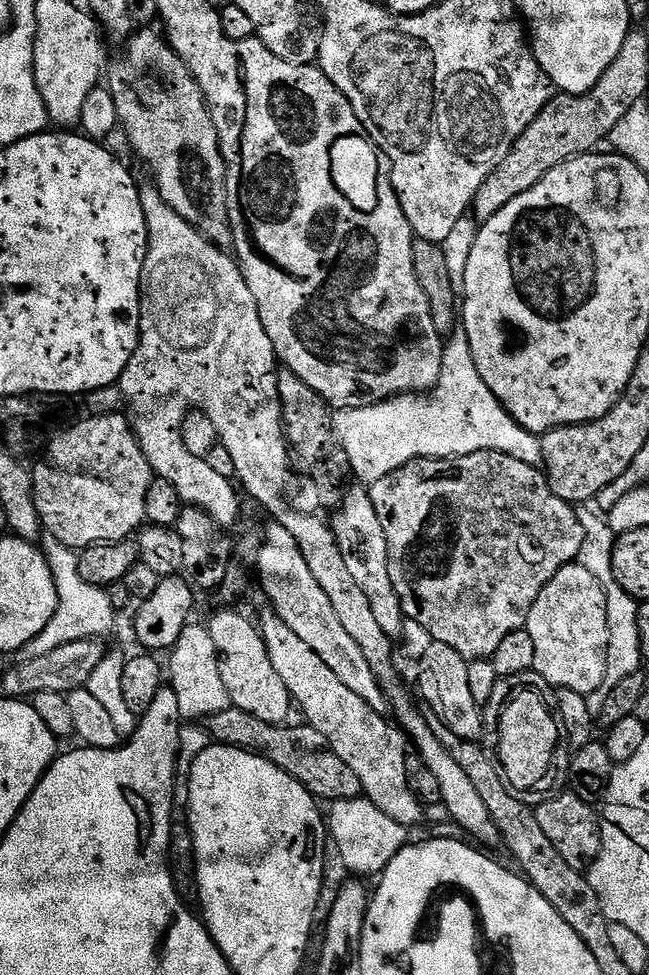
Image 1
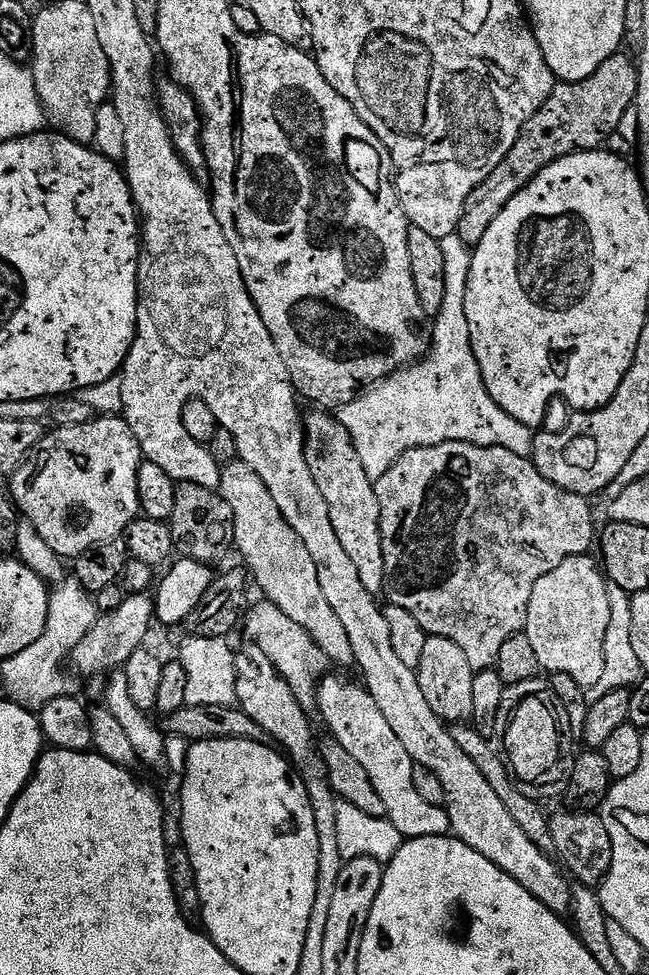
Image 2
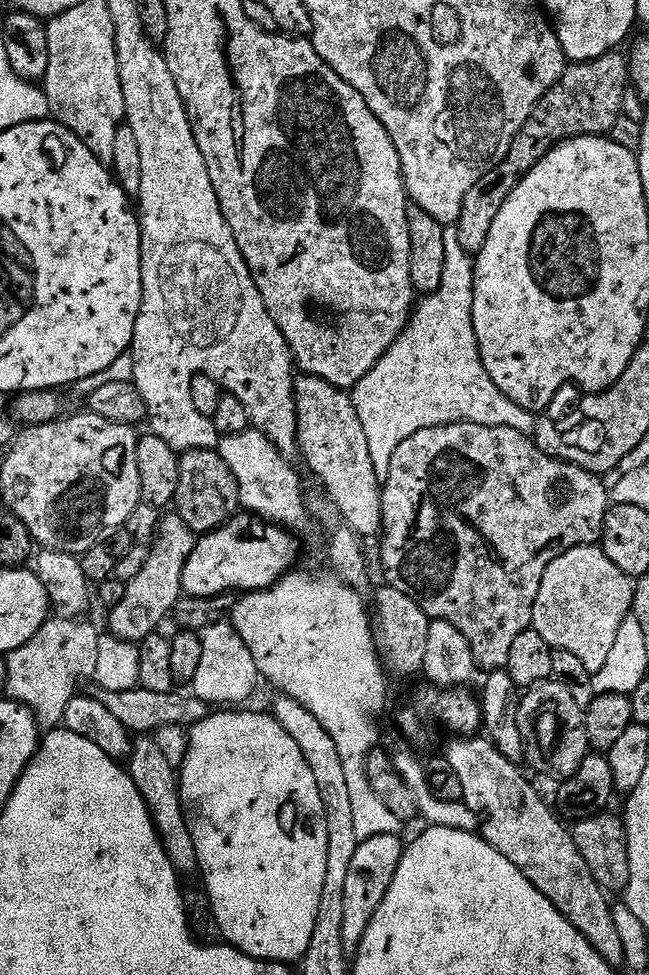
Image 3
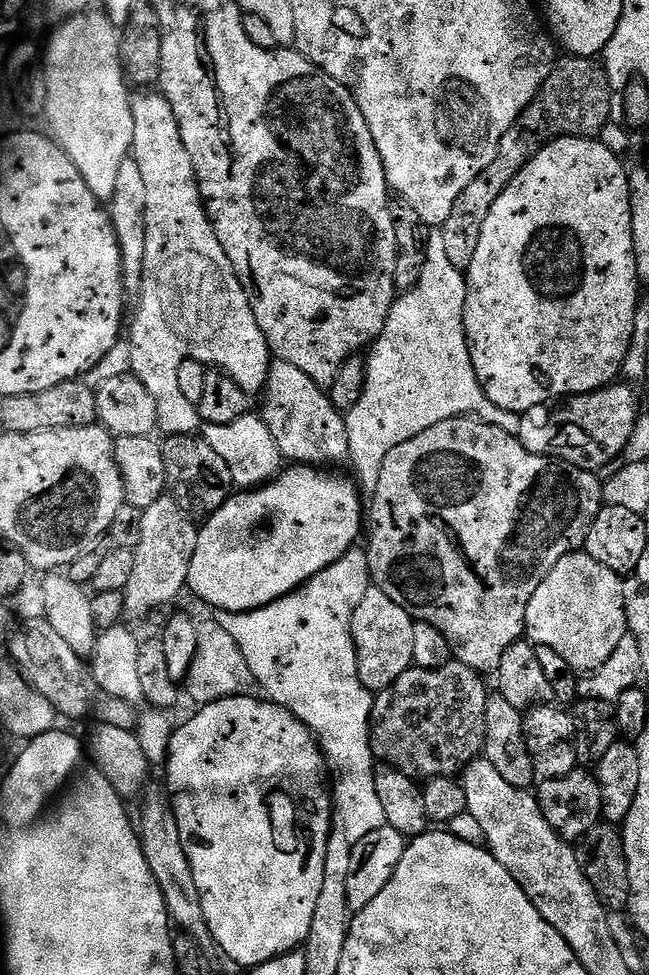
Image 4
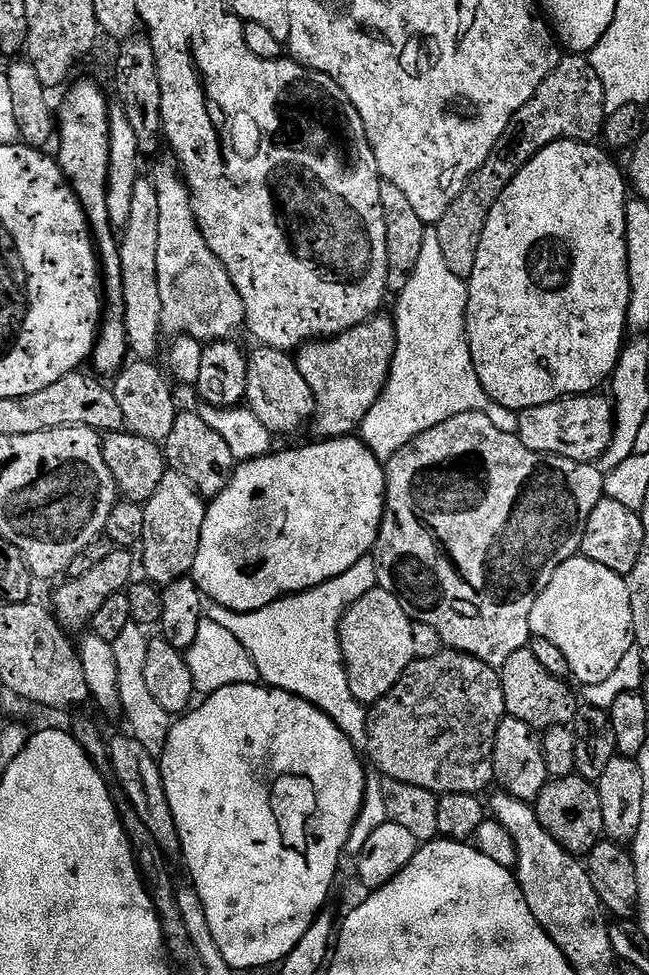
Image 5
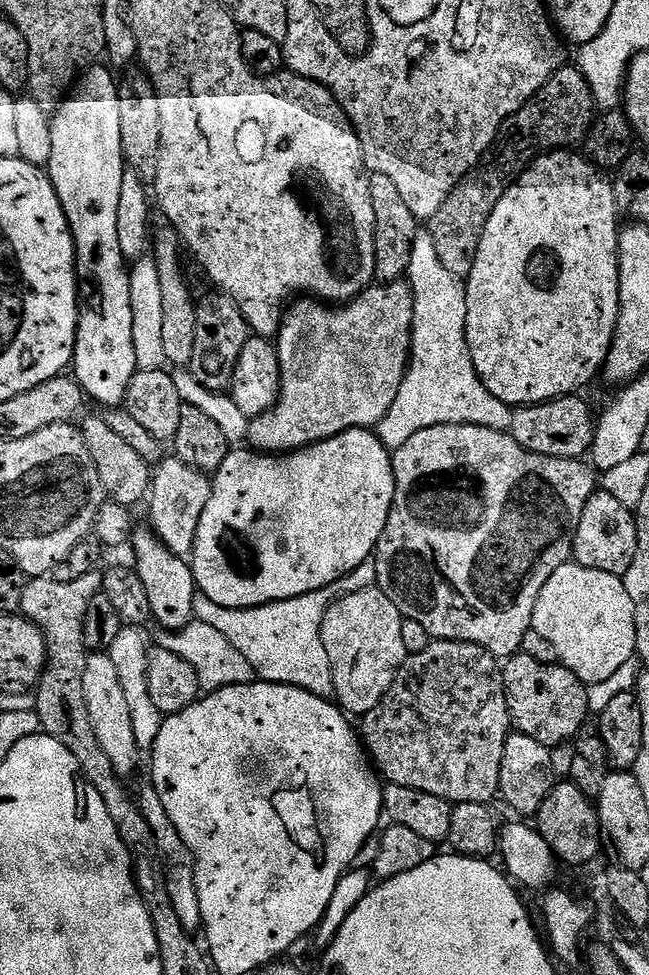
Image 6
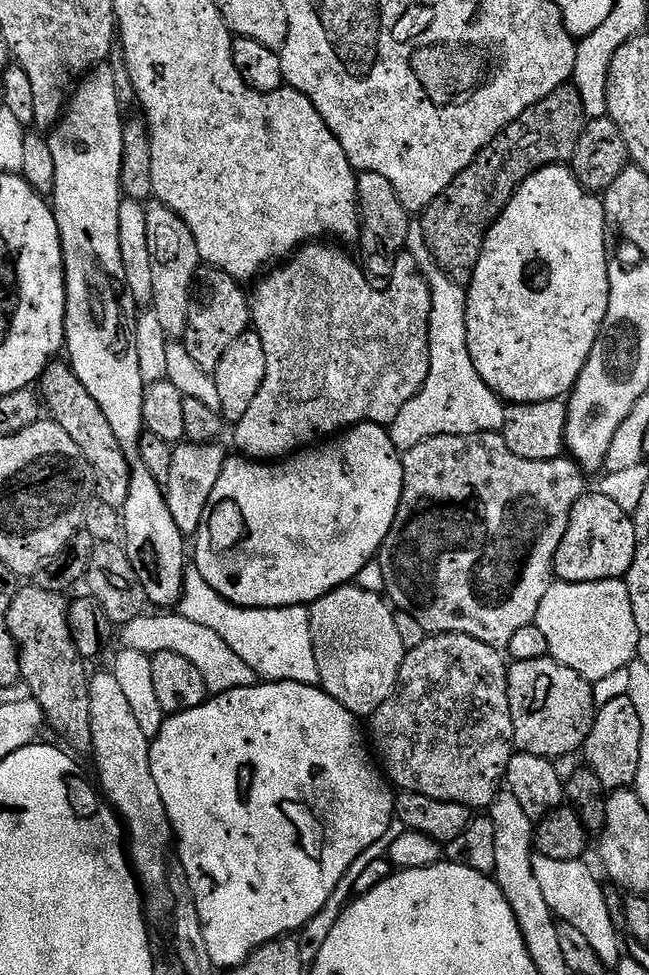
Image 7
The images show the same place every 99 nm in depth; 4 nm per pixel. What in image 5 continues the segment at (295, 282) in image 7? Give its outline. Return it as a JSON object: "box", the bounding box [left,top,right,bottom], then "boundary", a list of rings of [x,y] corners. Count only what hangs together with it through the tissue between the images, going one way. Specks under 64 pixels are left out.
{"box":[295,315,396,437],"boundary":[[[374,315],[341,336],[313,343],[310,350],[301,351],[295,357],[302,378],[306,378],[316,403],[314,425],[321,432],[321,437],[353,435],[370,408],[378,402],[391,372],[396,344],[393,317],[384,315]]]}

